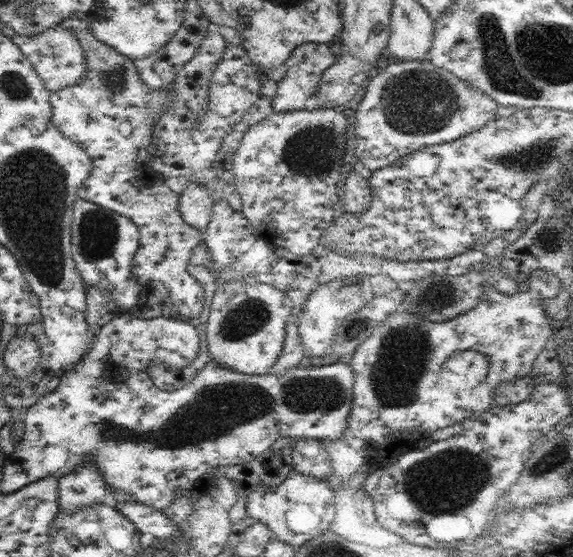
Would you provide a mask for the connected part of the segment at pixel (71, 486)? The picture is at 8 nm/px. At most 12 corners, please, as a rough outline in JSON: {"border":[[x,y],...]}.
{"border":[[95,464],[59,475],[59,512],[109,501]]}

